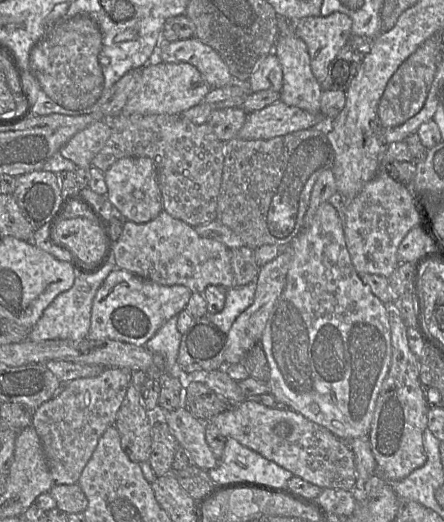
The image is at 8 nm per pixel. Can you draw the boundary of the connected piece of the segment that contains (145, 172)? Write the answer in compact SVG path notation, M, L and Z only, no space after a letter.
M127 157L118 160L104 173L108 188L107 199L125 220L147 223L163 210L162 194L154 162L148 157Z

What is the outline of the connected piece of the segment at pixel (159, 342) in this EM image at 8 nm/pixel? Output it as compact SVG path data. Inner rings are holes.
M178 315L171 317L144 345L154 355L162 356L164 372L179 373L177 357L182 334L177 329Z

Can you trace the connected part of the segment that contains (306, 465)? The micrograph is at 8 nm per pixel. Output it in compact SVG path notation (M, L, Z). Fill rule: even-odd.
M245 399L207 422L217 427L223 436L234 438L293 475L322 489L354 489L356 467L350 444L294 410L273 409L257 400Z

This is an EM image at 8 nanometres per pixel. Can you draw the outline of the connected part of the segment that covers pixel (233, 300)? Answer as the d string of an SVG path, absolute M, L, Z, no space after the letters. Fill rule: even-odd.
M256 279L246 285L227 289L224 308L217 314L209 314L209 319L228 334L236 318L253 303L255 290Z

